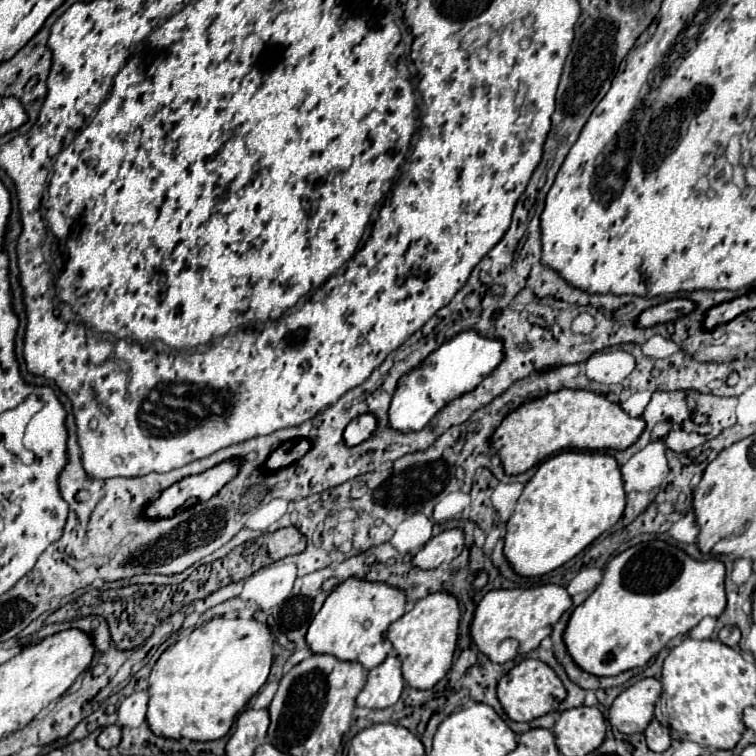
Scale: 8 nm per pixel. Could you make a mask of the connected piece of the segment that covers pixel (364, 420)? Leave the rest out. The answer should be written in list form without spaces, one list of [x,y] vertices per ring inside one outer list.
[[[371,415],[357,417],[357,419],[353,419],[353,421],[345,427],[345,431],[343,431],[343,441],[345,441],[347,447],[359,445],[359,443],[367,441],[375,429],[377,429],[375,417],[371,417]]]

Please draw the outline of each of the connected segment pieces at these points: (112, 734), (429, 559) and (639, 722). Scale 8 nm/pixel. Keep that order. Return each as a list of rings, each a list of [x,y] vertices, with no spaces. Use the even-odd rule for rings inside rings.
[[[111,725],[111,727],[105,727],[97,739],[99,747],[103,749],[111,749],[111,747],[117,747],[121,741],[121,729],[117,725]]]
[[[449,529],[431,537],[413,557],[413,565],[419,569],[435,569],[443,563],[451,563],[461,551],[463,551],[463,531]]]
[[[641,679],[625,689],[609,709],[609,723],[625,733],[643,733],[653,719],[653,707],[661,695],[661,683],[657,679]]]

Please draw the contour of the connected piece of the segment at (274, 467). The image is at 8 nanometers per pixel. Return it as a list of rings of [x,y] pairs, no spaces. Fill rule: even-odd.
[[[293,439],[287,441],[283,445],[279,445],[263,463],[263,469],[267,471],[279,471],[283,467],[289,467],[291,463],[295,463],[297,459],[301,459],[305,453],[309,451],[309,441],[307,439]]]

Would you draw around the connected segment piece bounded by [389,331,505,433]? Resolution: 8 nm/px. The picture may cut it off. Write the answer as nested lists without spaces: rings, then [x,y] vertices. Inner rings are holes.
[[[463,331],[455,335],[399,379],[389,405],[389,427],[399,433],[425,429],[427,423],[451,401],[475,391],[503,359],[503,341],[499,337],[483,337],[477,331]]]

